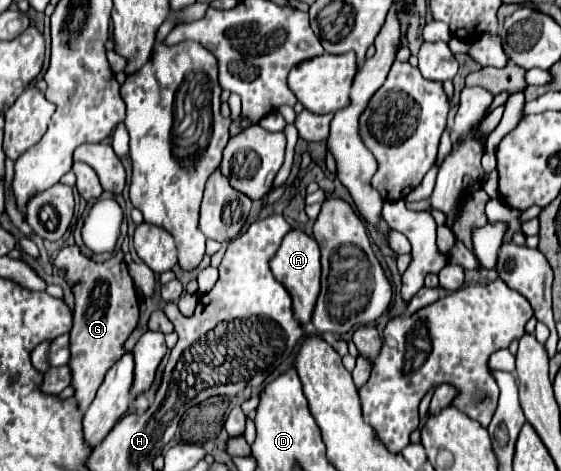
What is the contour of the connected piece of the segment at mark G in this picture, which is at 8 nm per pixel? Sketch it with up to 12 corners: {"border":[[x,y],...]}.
{"border":[[70,245],[72,387],[86,409],[136,329],[132,277]]}

